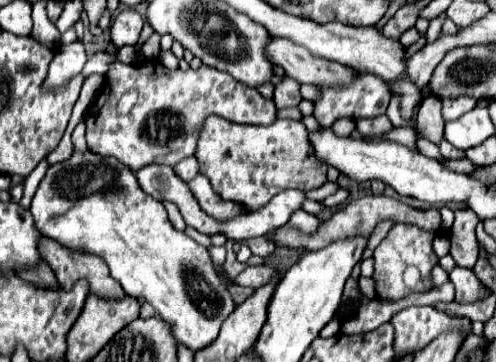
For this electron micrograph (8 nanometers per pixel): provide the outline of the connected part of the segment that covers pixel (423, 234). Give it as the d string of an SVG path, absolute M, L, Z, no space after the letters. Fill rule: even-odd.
M395 224L389 230L389 234L381 240L381 244L373 252L373 256L375 256L375 274L373 276L377 280L377 294L381 298L399 300L403 296L409 296L411 292L425 292L433 286L431 284L431 268L439 262L439 258L432 248L433 236L435 234L421 230L419 226L413 226L413 224ZM407 266L417 266L421 272L421 278L413 288L407 286L403 280L403 272Z

